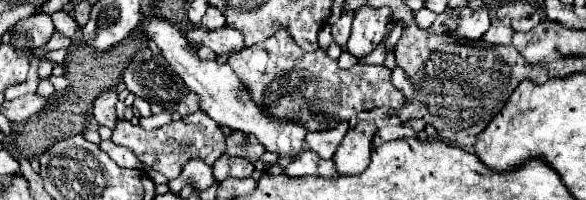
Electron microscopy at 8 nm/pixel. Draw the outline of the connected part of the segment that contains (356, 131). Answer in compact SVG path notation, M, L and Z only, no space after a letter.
M358 120L354 128L350 128L340 142L336 154L334 154L334 164L340 174L360 174L368 166L370 154L372 154L372 138L376 134L376 124Z

